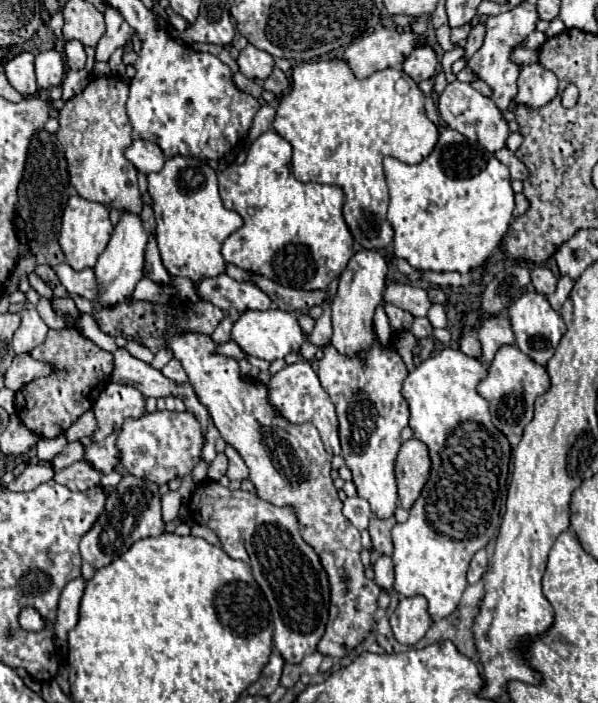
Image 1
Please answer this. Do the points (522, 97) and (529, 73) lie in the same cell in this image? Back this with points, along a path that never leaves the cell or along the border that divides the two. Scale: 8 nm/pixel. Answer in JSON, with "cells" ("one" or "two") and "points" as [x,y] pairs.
{"cells":"one","points":[[524,90]]}

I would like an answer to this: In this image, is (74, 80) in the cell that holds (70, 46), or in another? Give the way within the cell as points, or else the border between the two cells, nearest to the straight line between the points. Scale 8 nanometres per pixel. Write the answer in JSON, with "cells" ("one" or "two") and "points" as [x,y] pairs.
{"cells":"two","points":[[67,68],[73,71],[79,71],[85,68],[87,62],[87,55],[84,46]]}

